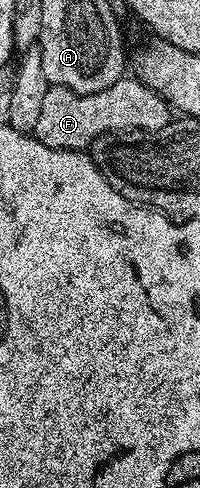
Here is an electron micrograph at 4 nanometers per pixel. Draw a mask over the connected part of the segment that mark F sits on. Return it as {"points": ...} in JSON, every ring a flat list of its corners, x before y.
{"points":[[124,75,117,83,113,83,113,87,105,87,105,91,96,93,74,93,63,85,48,85,45,100,41,102,41,112,37,118,37,127,33,130,33,135,38,141,45,143,45,147,83,151,98,137,104,137,106,133,130,133,132,129,139,129,143,133,156,133,171,124,172,120,173,109,167,98,150,89,138,77]]}

